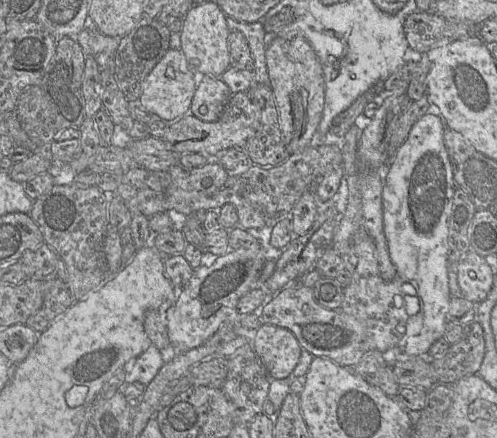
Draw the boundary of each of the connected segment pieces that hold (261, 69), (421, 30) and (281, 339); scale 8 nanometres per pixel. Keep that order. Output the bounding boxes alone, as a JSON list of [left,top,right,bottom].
[[226,16,269,85],[404,10,480,54],[252,324,302,379]]

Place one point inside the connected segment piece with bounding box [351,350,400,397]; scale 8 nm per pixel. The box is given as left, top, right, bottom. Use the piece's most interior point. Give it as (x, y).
(373, 368)

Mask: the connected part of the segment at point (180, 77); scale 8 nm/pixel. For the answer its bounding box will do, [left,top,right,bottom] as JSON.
[140,48,195,122]

